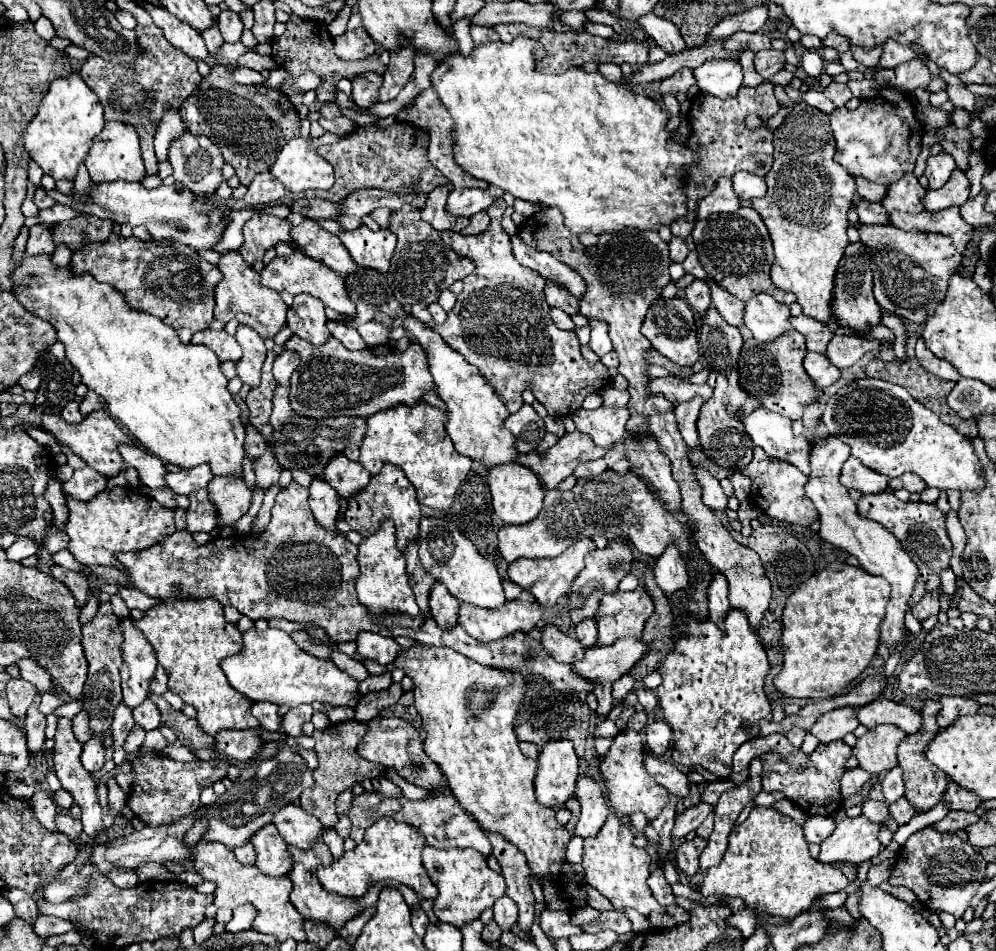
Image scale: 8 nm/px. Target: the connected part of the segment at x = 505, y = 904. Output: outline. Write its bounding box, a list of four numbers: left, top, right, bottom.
[492,895,518,931]

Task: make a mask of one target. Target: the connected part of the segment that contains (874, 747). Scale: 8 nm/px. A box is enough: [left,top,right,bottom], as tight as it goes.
[852,725,906,775]

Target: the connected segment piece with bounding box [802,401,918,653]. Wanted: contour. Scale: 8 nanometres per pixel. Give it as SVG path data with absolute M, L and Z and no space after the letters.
M814 401L812 405L808 405L804 409L802 423L804 423L804 437L812 445L812 449L810 449L810 469L812 471L808 475L808 483L804 489L806 489L808 499L818 509L818 521L820 521L818 533L824 541L854 555L860 561L860 567L866 569L870 575L884 577L892 585L892 595L890 595L890 601L886 607L886 617L880 625L880 629L882 629L880 641L894 653L896 647L908 635L908 629L904 627L904 615L906 615L908 599L912 595L912 589L914 589L914 583L918 577L918 567L908 557L908 553L902 549L902 545L896 541L896 537L892 537L892 533L888 533L876 521L868 521L858 515L856 503L850 499L848 489L844 489L840 485L840 469L842 469L844 461L850 457L848 445L844 445L842 441L838 441L838 437L832 437L832 435L828 435L828 437L814 435L814 429L818 429L822 425L822 409L820 409L818 401Z

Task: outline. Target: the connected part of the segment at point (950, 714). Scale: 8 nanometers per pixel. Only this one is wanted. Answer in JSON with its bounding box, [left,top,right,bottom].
[936,697,980,727]

